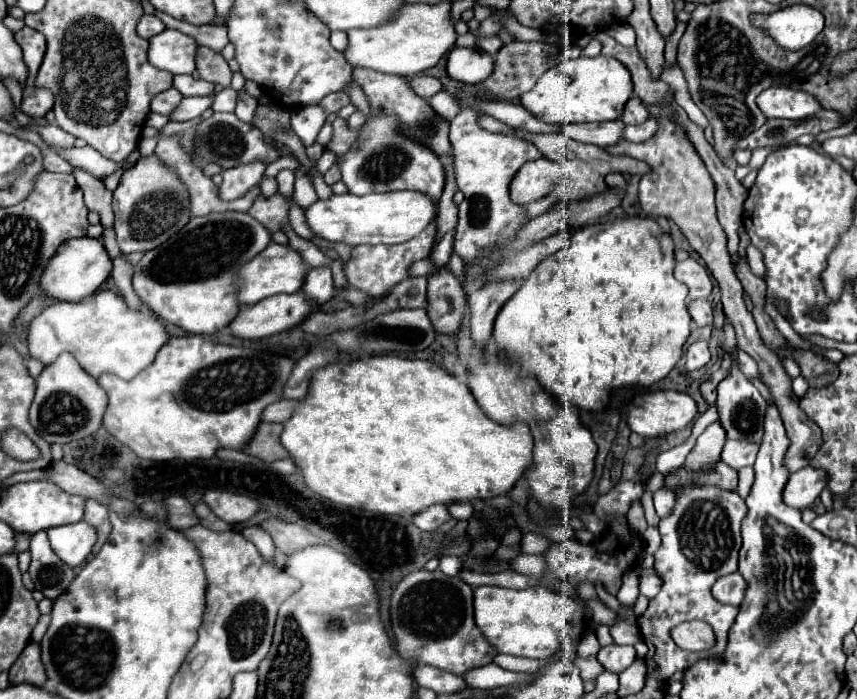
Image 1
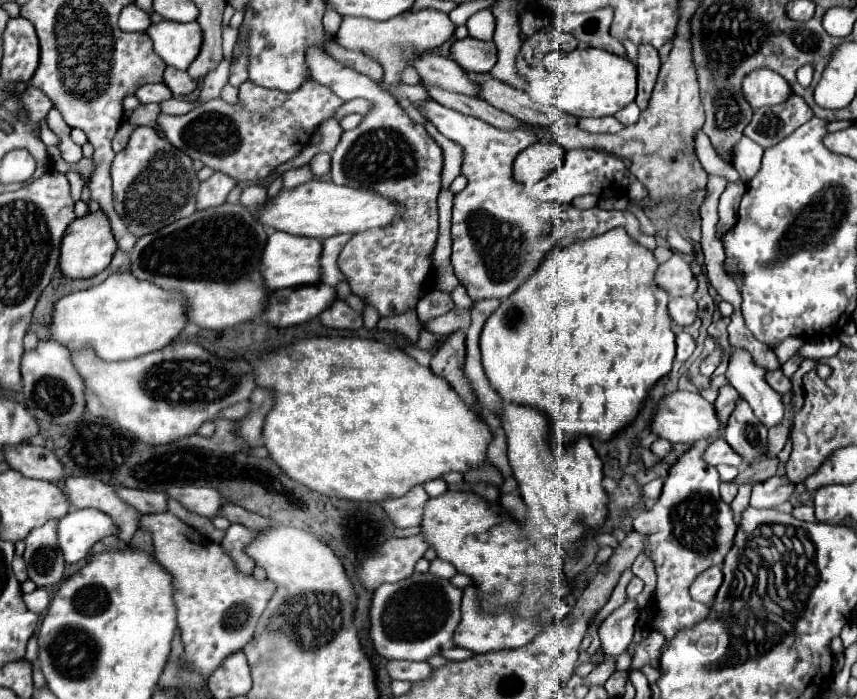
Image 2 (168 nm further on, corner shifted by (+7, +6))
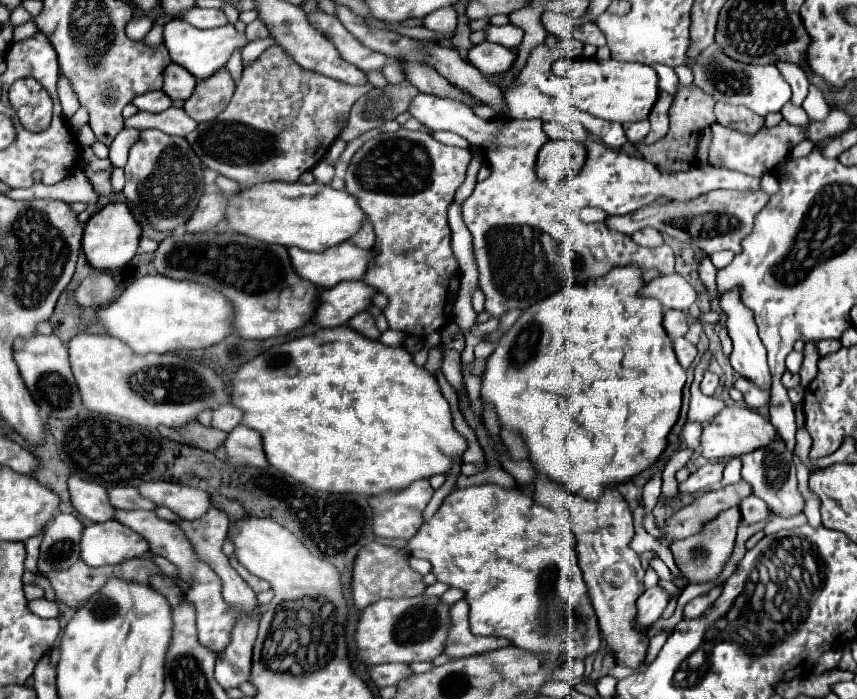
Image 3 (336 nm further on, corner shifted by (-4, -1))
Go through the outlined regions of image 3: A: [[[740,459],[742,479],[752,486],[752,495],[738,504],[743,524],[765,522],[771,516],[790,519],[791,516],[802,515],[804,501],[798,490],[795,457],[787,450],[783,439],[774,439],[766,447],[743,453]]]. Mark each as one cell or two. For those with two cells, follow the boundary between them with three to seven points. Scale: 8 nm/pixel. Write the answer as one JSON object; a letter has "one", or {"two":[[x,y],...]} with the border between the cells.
{"A":{"two":[[752,495],[758,496],[767,505],[772,515]]}}

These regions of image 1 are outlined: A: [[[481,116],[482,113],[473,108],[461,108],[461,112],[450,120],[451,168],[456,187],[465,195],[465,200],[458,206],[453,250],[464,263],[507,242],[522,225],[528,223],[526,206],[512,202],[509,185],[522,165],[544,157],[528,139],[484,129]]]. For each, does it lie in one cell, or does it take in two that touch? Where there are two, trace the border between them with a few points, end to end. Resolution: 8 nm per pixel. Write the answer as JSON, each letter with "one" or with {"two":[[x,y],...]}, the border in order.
{"A":"one"}

